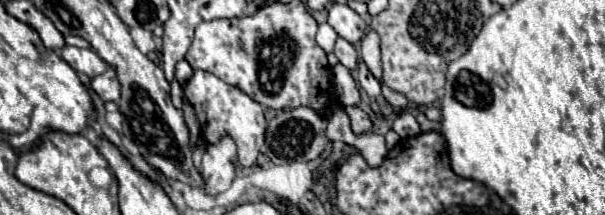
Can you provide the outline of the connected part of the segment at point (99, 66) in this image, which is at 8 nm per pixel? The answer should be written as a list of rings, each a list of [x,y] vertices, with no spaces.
[[[66,45],[62,49],[62,59],[72,67],[76,69],[78,73],[86,73],[88,77],[96,77],[96,75],[102,75],[108,65],[106,61],[102,61],[92,49],[80,49],[80,47],[70,47]]]

